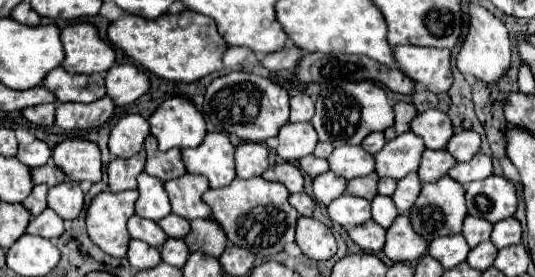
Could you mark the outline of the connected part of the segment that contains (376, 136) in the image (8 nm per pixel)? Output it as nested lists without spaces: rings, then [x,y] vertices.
[[[371,133],[371,135],[367,135],[367,137],[363,139],[363,143],[361,143],[361,147],[363,147],[365,151],[369,151],[371,155],[379,153],[379,151],[383,149],[383,145],[385,145],[383,133]]]

